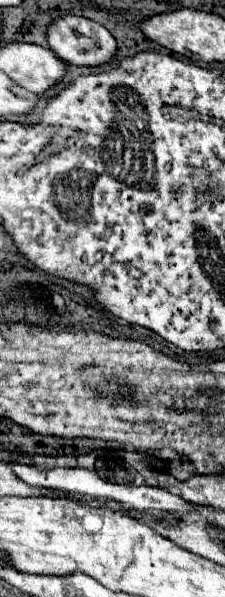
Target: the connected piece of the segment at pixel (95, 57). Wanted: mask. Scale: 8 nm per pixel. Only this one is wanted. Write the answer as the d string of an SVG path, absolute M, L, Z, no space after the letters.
M64 16L58 18L58 22L54 22L54 26L48 28L48 42L50 48L68 64L76 64L76 66L102 66L108 64L112 60L112 56L116 54L118 46L114 36L100 24L86 20L86 18L78 18L78 16Z

